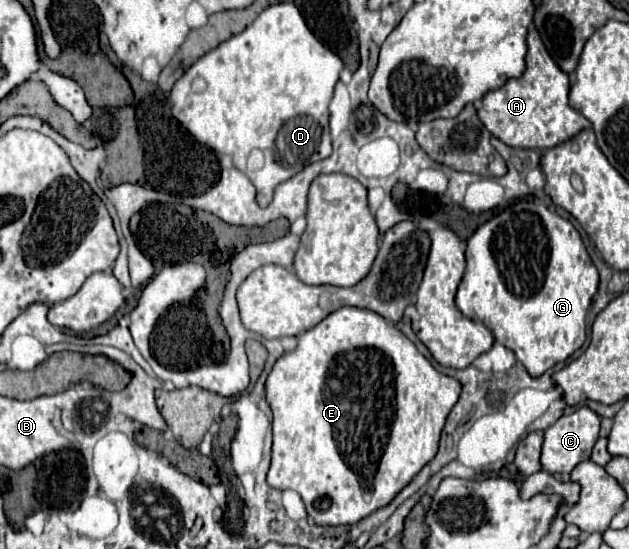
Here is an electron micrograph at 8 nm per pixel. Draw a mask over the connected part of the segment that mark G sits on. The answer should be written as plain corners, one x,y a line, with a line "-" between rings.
517,202
477,228
467,240
465,260
467,268
455,296
457,308
463,316
483,322
533,378
583,346
585,316
599,274
569,220
543,204

